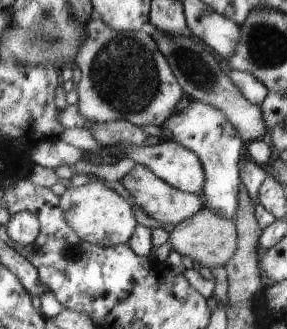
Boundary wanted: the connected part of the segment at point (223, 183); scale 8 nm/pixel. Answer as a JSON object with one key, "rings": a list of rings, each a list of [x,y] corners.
{"rings":[[[191,100],[187,108],[171,114],[162,129],[171,138],[170,141],[177,142],[183,148],[195,152],[197,158],[201,160],[201,166],[205,172],[205,186],[202,190],[205,196],[204,207],[213,210],[217,216],[235,220],[240,204],[239,192],[242,184],[240,160],[245,150],[245,144],[241,136],[237,134],[235,126],[217,108]]]}

